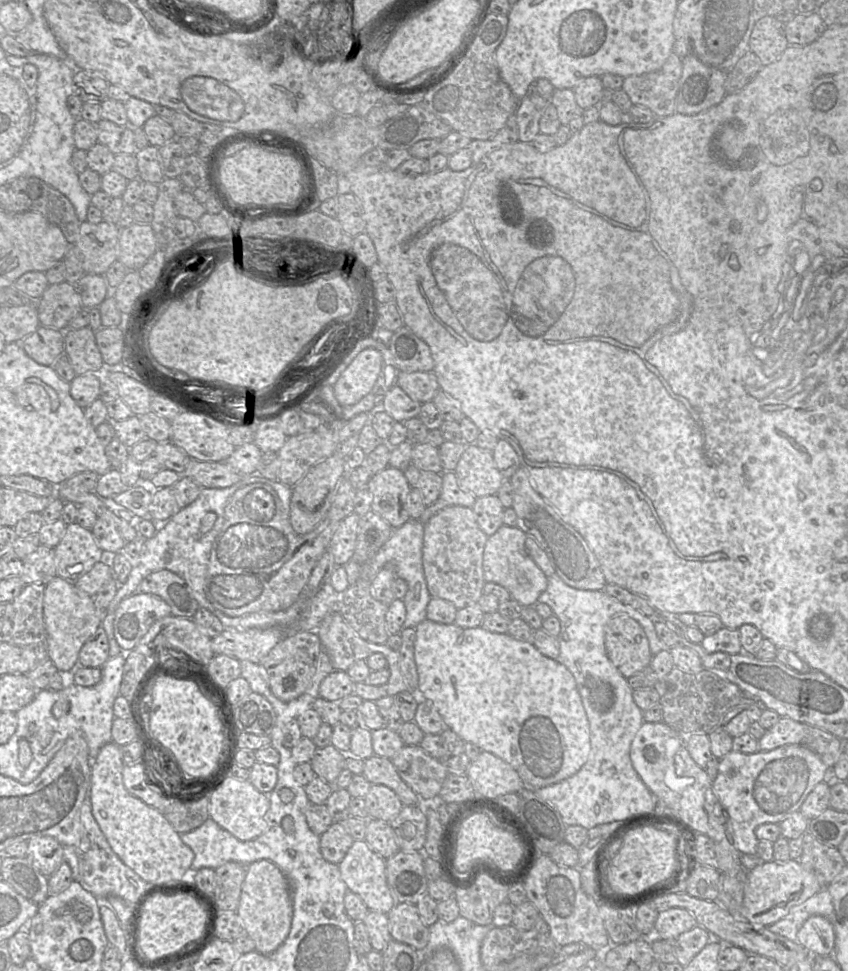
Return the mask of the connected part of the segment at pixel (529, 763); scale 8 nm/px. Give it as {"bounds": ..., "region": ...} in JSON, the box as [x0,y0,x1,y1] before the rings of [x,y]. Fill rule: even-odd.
{"bounds":[414,619,591,789],"region":[[[425,619],[416,626],[415,631],[414,657],[419,677],[417,694],[420,699],[426,699],[433,703],[441,715],[446,729],[452,730],[463,741],[470,742],[482,751],[490,752],[504,760],[517,771],[525,787],[533,789],[539,789],[563,781],[576,774],[586,763],[591,749],[589,721],[574,676],[557,659],[544,656],[531,642],[520,641],[507,633],[493,633],[481,626],[462,628],[454,623],[441,624]]]}

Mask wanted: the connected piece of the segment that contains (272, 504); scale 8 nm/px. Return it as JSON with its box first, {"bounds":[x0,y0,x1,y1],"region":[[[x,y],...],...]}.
{"bounds":[205,474,356,617],"region":[[[346,474],[325,519],[313,531],[299,535],[271,486],[253,483],[237,490],[225,508],[224,525],[210,552],[205,578],[208,601],[231,617],[290,608],[302,596],[314,567],[329,549],[338,525],[354,512],[356,491]]]}

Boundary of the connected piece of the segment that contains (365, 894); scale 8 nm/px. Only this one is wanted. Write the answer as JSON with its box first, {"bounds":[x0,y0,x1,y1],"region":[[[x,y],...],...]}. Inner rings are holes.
{"bounds":[338,840,395,914],"region":[[[355,840],[338,867],[348,890],[357,894],[370,911],[388,914],[395,906],[386,878],[386,859],[374,852],[365,840]]]}

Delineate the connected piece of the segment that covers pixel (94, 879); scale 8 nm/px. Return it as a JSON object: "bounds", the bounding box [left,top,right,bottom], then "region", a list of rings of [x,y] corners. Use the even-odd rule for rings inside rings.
{"bounds":[63,787,151,903],"region":[[[90,787],[81,806],[82,838],[78,849],[72,846],[63,846],[63,861],[71,870],[74,881],[78,881],[84,889],[91,892],[98,899],[118,896],[127,903],[135,903],[147,893],[151,887],[131,868],[126,866],[111,849],[107,839],[100,830],[92,814],[90,801]]]}

